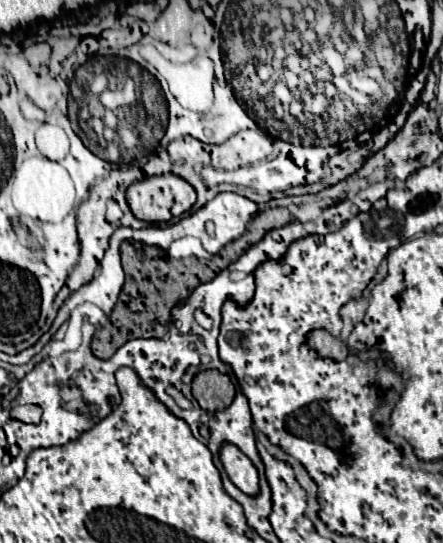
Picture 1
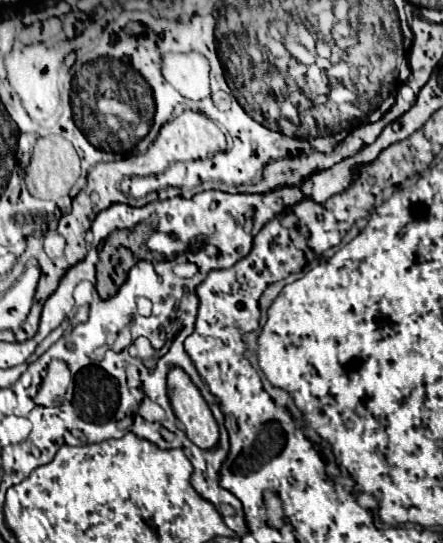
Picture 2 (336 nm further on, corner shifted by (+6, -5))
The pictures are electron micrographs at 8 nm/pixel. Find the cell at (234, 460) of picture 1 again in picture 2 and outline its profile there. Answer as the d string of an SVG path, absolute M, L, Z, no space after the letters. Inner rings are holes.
M171 367L167 373L169 403L175 417L183 423L187 437L201 449L213 449L219 441L219 429L209 405L181 367Z

